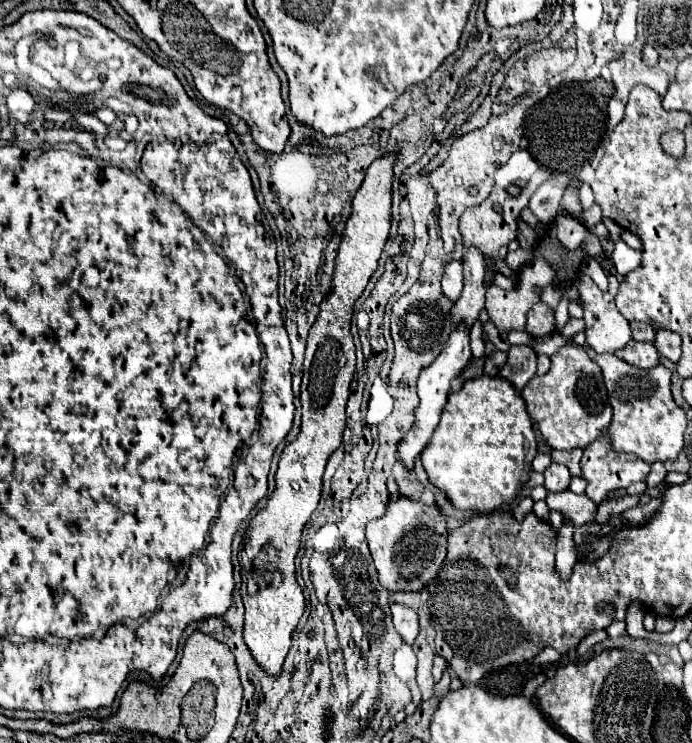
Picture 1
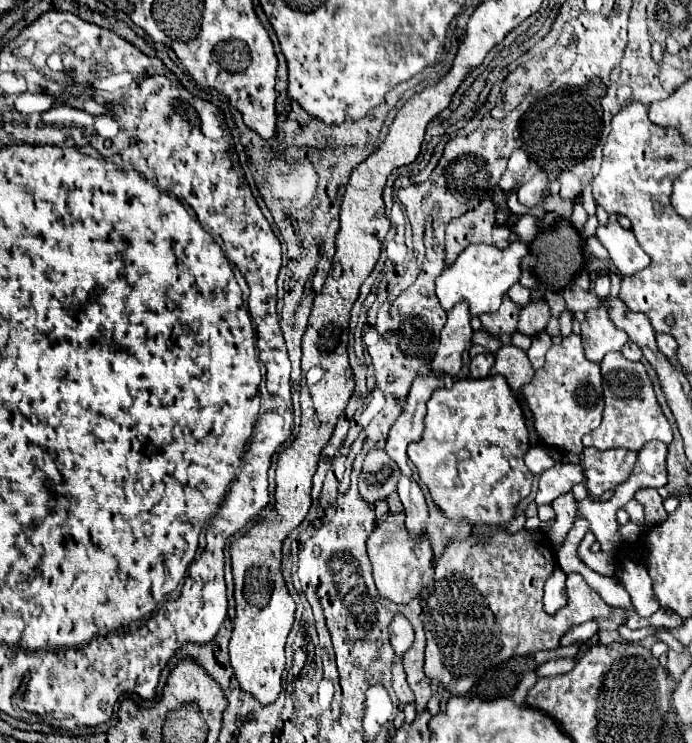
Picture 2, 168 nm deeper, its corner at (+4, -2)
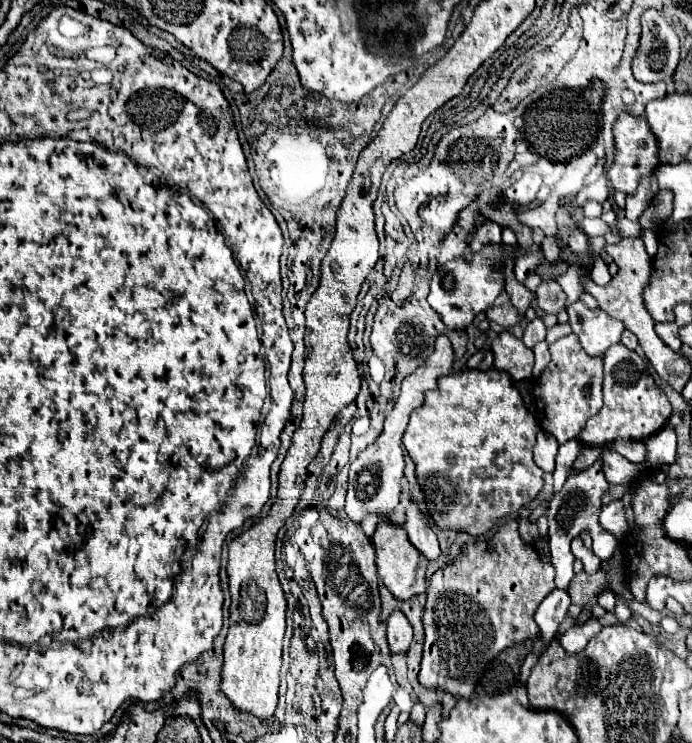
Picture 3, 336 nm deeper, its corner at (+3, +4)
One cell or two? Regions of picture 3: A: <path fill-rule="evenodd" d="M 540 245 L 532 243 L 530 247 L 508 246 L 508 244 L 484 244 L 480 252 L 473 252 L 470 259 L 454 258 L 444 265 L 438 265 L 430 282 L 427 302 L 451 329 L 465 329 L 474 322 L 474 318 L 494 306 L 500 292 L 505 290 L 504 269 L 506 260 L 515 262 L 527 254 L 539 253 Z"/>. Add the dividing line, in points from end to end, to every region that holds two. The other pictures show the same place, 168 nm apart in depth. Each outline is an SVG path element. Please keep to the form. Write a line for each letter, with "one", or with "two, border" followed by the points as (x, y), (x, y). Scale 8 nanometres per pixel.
A: one

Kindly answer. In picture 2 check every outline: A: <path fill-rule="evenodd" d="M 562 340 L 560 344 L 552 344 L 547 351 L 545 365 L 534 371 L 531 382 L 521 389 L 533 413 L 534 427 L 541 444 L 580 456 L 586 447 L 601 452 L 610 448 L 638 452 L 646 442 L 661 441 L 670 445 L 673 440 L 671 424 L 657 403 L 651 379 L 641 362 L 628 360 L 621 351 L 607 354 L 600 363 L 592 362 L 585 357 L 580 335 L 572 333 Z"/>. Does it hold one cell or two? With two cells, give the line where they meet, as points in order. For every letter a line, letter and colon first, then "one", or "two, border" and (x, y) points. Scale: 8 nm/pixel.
A: two, border (600, 363), (603, 409), (598, 424), (580, 440), (584, 447)

